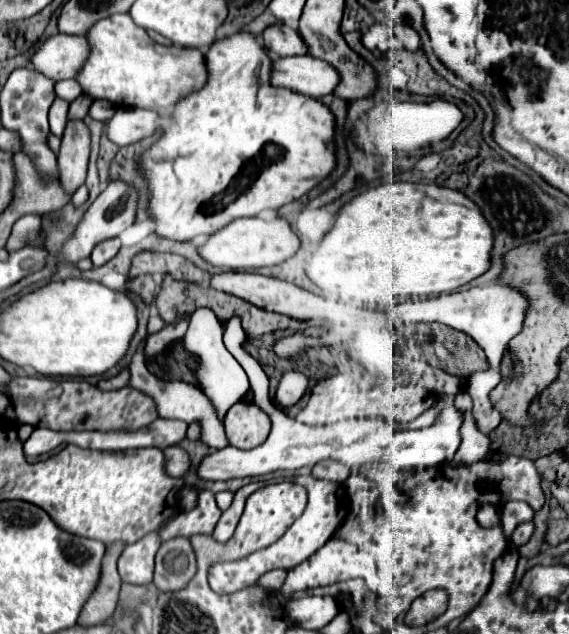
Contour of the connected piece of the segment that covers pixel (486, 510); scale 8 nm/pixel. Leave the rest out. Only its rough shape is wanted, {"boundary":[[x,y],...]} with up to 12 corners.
{"boundary":[[482,505],[476,519],[486,525],[500,523],[500,509],[496,505]]}

